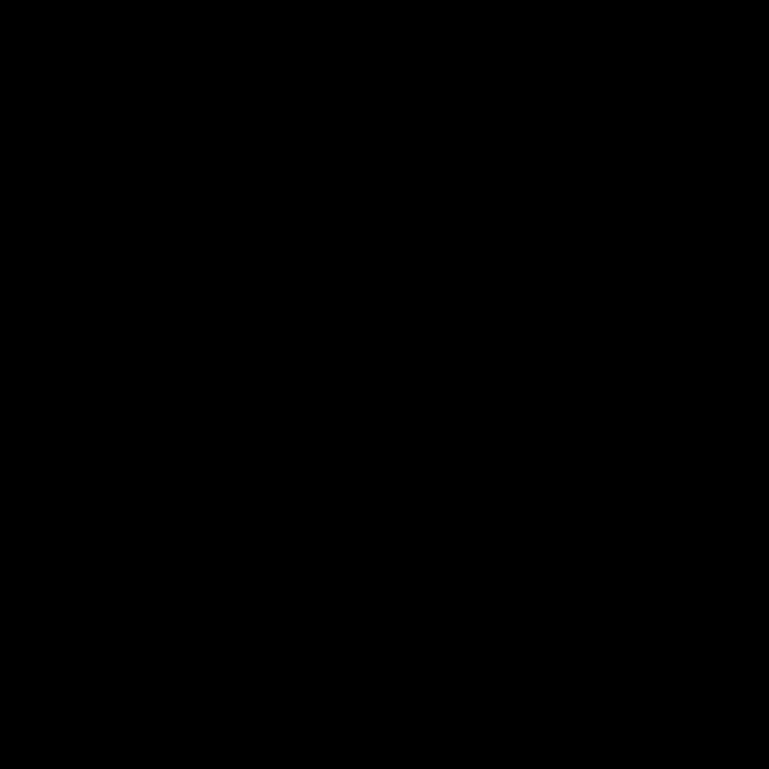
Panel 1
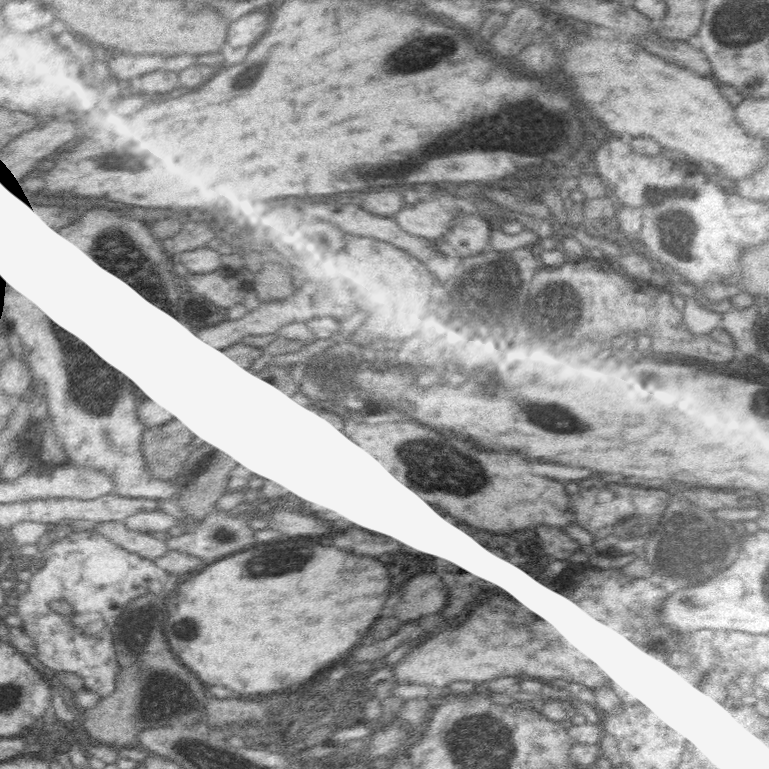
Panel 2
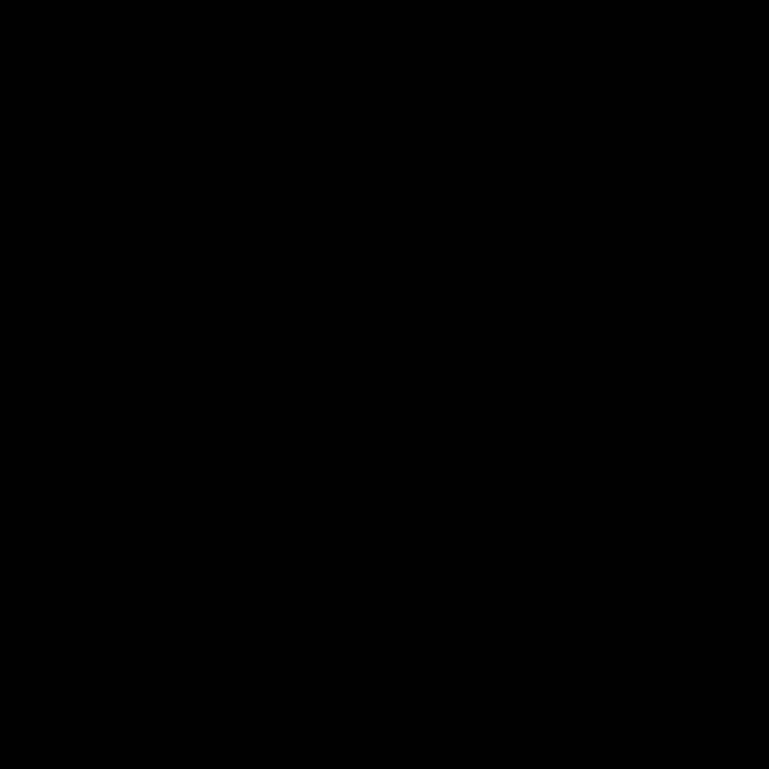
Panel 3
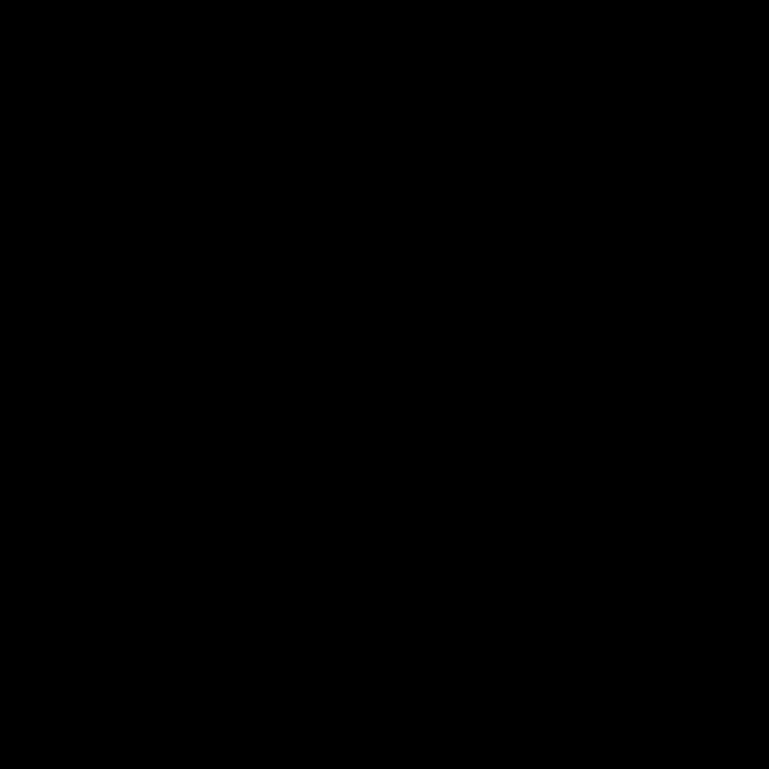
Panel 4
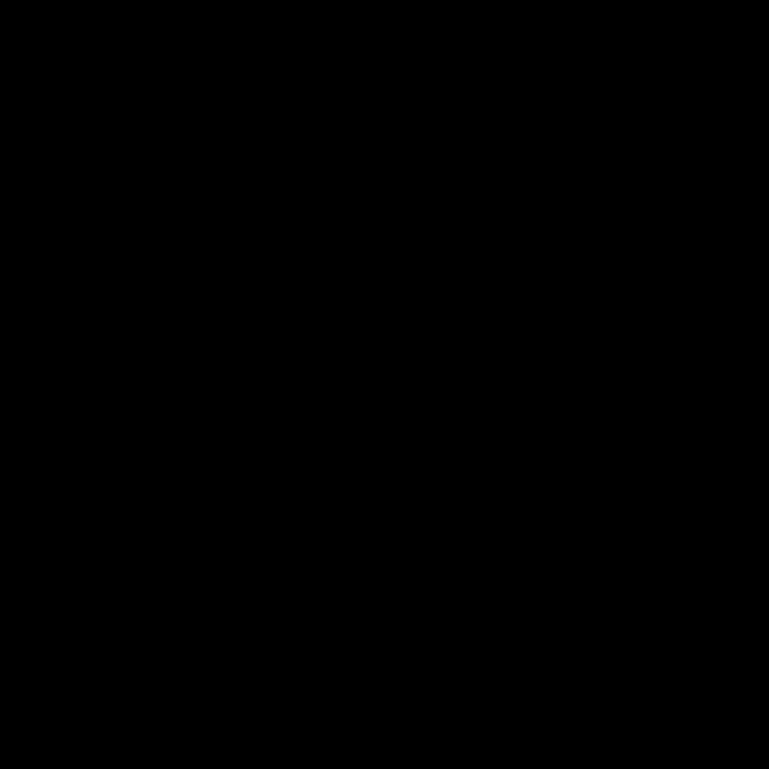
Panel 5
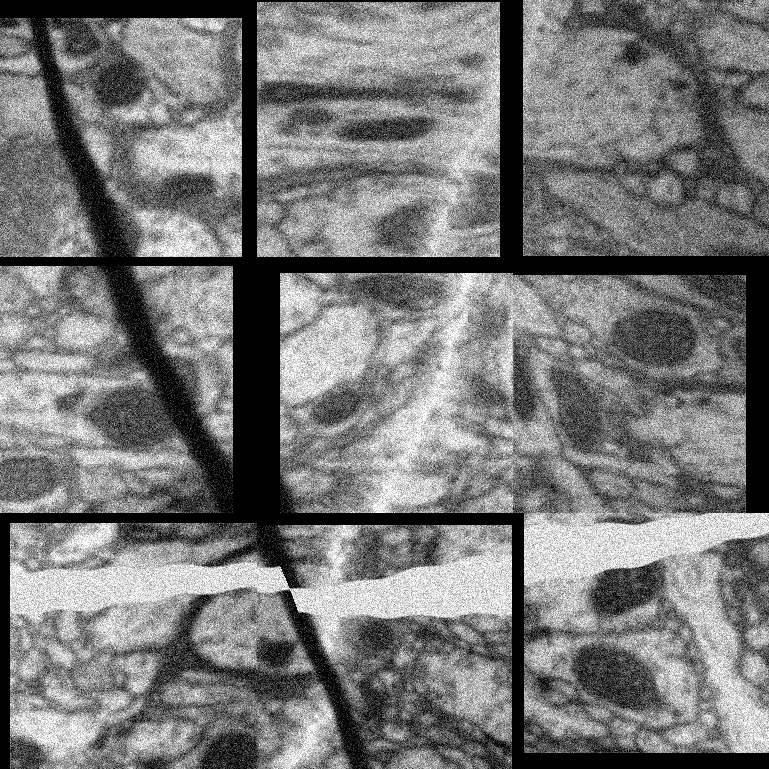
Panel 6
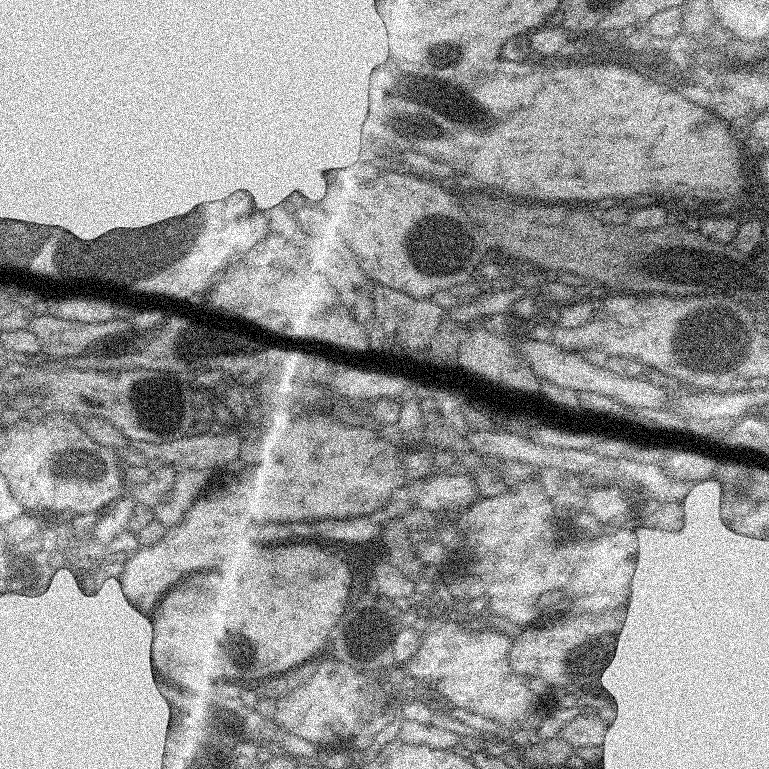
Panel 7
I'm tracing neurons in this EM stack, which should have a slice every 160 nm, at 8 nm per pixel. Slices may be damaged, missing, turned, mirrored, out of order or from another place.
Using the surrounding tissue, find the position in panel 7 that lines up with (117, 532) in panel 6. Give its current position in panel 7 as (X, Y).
(116, 539)

